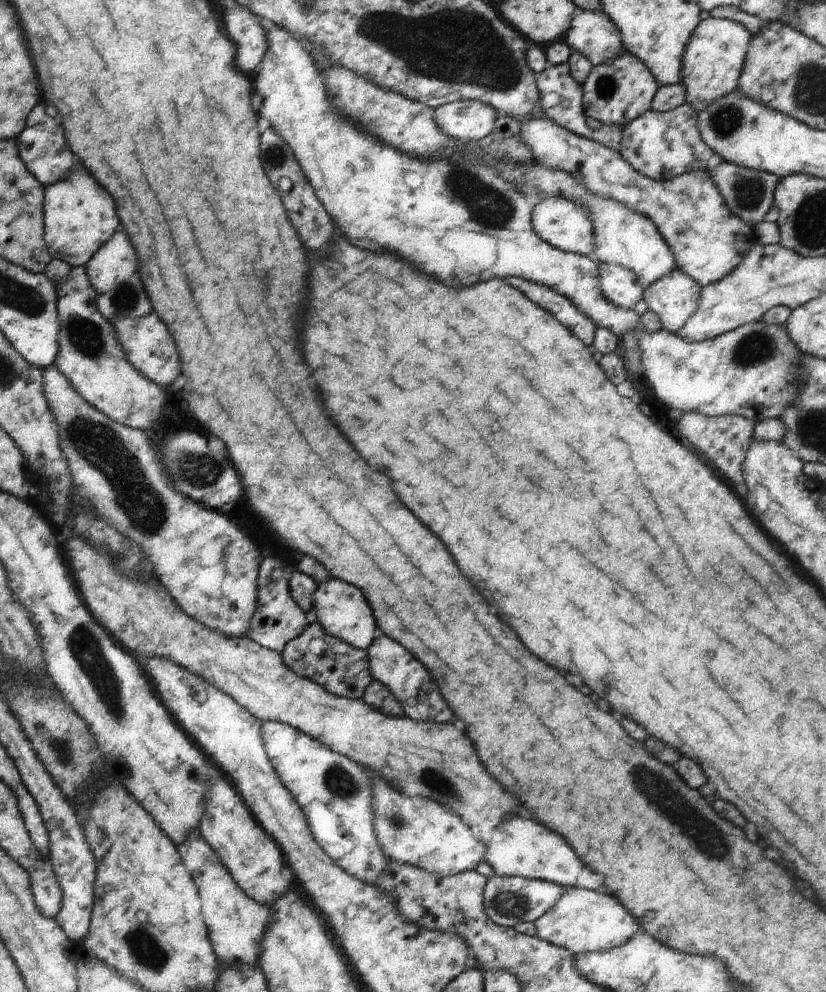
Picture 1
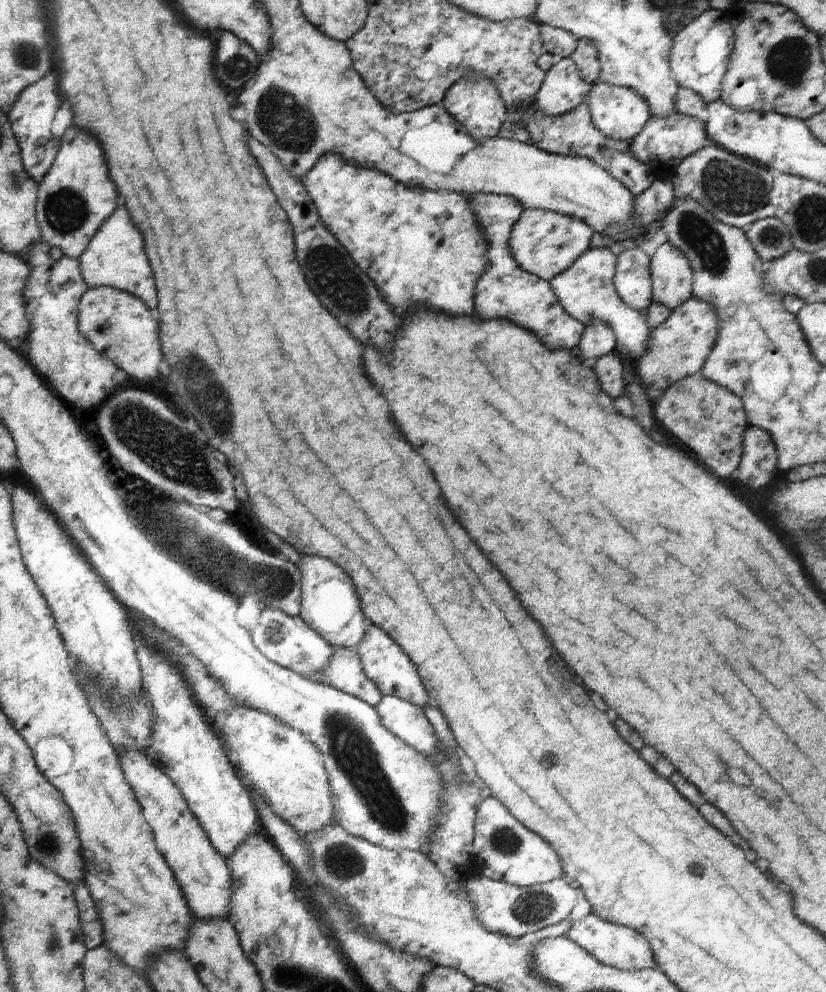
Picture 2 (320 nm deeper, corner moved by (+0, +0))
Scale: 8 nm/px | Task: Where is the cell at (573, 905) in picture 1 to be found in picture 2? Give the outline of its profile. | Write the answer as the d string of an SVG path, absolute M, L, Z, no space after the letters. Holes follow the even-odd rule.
M589 912L587 916L578 921L569 919L569 922L571 924L570 928L564 935L601 964L620 971L657 968L655 962L653 962L652 950L649 948L647 940L643 936L639 936L639 932L635 932L631 928L623 928L623 926L605 922L593 912Z

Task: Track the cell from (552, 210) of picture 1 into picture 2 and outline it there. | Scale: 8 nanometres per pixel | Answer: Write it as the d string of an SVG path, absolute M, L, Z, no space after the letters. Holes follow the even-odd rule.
M537 208L522 209L519 218L511 225L509 231L509 254L521 270L548 282L556 274L563 273L589 248L591 234L590 226L570 214L559 214Z

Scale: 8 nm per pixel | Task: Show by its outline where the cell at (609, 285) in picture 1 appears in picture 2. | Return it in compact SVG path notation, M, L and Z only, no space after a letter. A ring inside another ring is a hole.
M623 247L616 252L616 263L614 266L613 286L617 296L633 310L640 311L652 300L651 277L648 269L650 257L639 247Z

